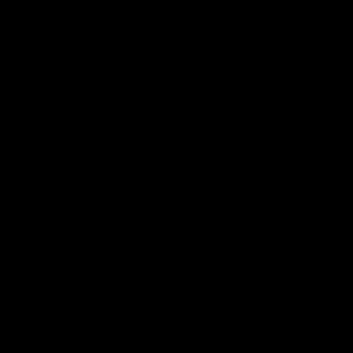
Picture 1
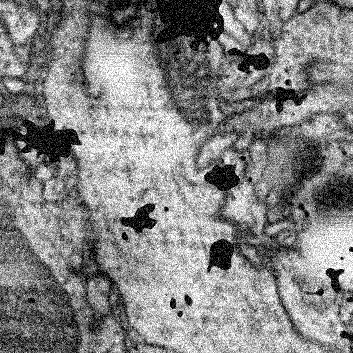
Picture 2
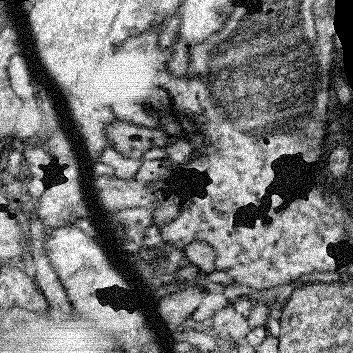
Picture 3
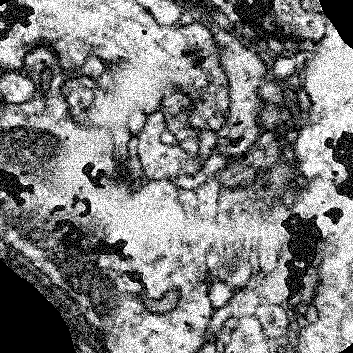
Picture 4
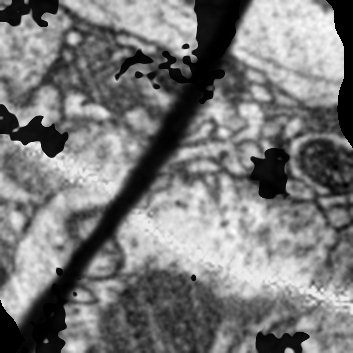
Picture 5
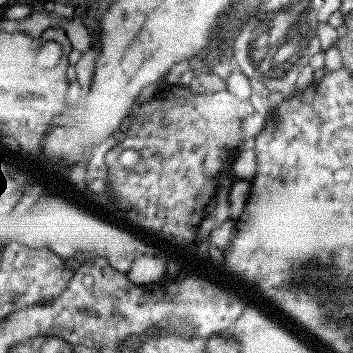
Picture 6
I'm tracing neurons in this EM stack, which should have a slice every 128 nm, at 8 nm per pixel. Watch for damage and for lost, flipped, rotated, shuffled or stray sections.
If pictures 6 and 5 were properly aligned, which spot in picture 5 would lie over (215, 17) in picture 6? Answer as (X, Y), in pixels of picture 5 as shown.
(325, 94)

